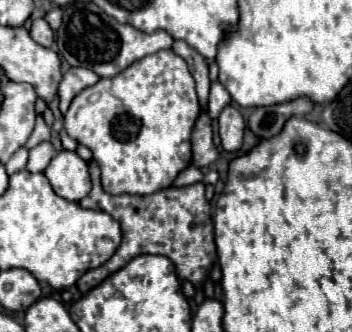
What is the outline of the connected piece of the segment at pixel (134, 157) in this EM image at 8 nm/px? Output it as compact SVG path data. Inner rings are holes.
M161 49L135 61L123 69L123 73L99 79L95 85L75 95L69 111L65 113L65 131L71 139L91 149L95 161L101 167L101 183L107 193L149 195L171 187L179 171L191 165L191 131L199 113L201 107L195 93L195 81L187 63L171 49Z

